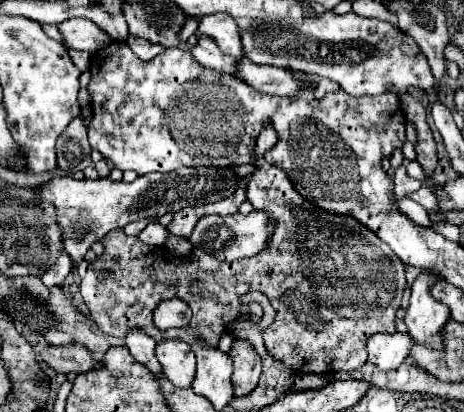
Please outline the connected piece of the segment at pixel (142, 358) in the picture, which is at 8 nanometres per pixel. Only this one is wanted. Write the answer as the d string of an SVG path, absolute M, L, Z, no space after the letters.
M130 328L130 332L126 334L124 342L126 342L126 348L130 350L130 354L134 356L134 360L142 362L154 374L162 372L160 364L158 364L158 360L154 356L156 340L152 336L148 336L142 328Z

